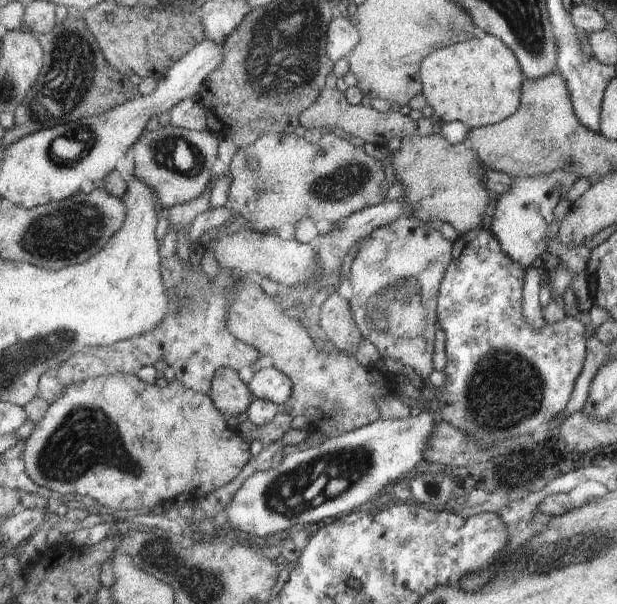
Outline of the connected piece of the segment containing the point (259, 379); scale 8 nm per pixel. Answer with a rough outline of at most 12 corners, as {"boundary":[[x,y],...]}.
{"boundary":[[274,366],[248,385],[256,398],[280,406],[293,393],[290,377]]}

